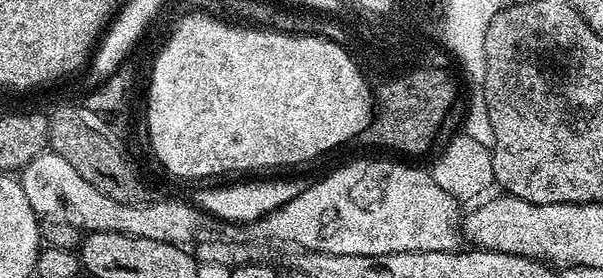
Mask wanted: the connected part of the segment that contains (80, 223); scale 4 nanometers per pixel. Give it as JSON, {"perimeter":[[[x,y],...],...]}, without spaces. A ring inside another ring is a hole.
{"perimeter":[[[47,150],[37,155],[20,170],[18,181],[28,204],[39,219],[58,220],[76,227],[81,232],[108,232],[128,234],[130,237],[147,238],[165,244],[188,244],[189,238],[198,238],[199,208],[182,200],[154,200],[136,205],[126,205],[108,198],[79,176],[74,167],[56,152]]]}

